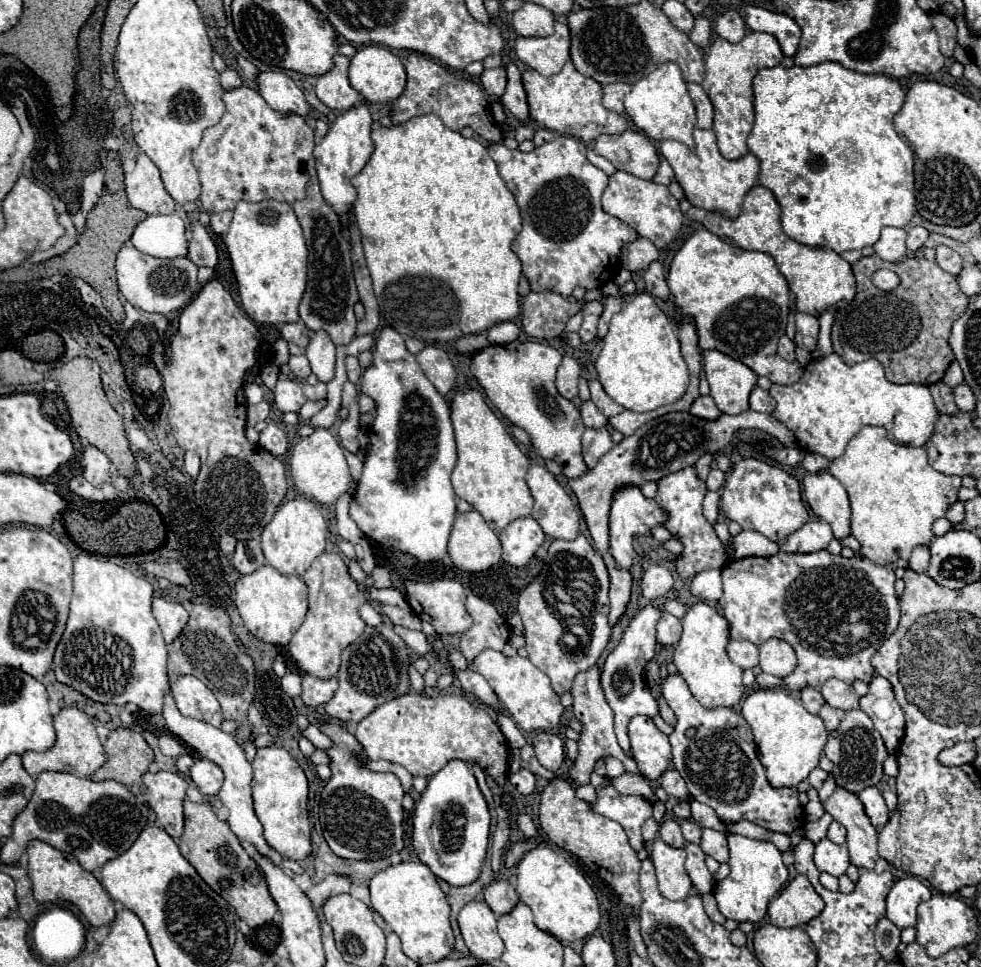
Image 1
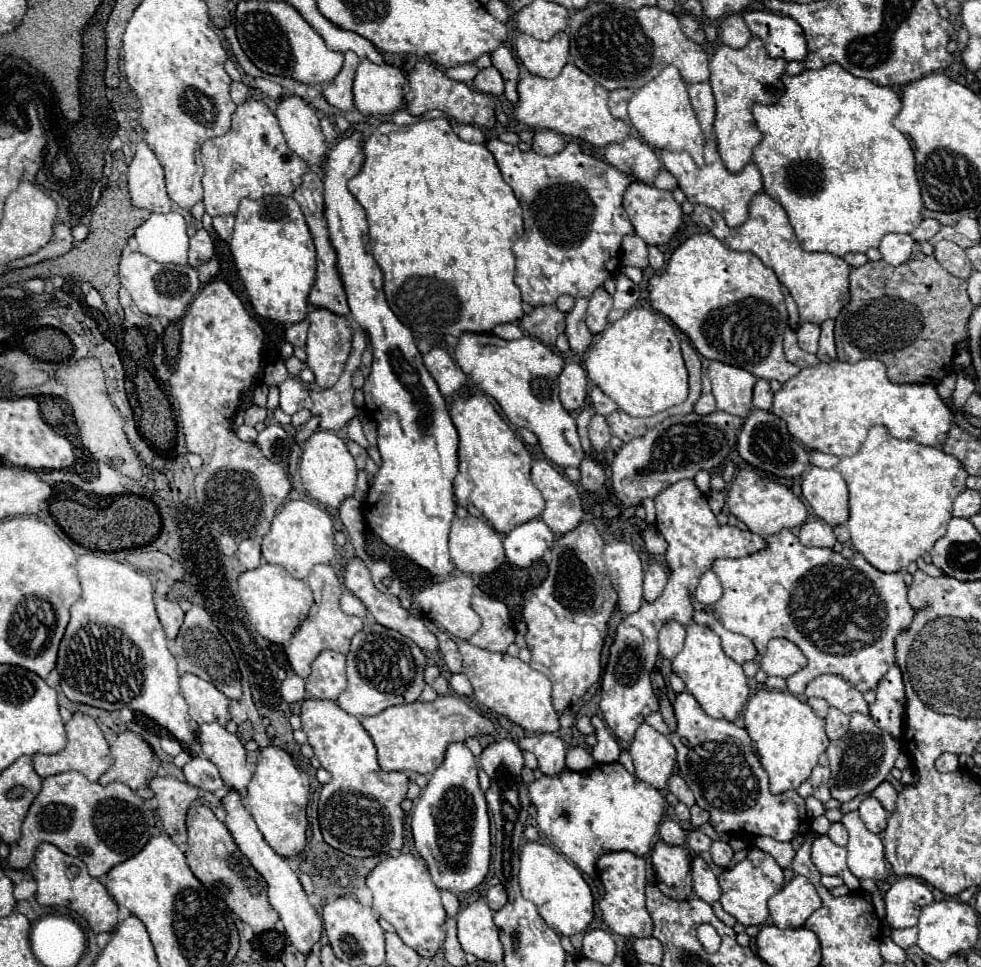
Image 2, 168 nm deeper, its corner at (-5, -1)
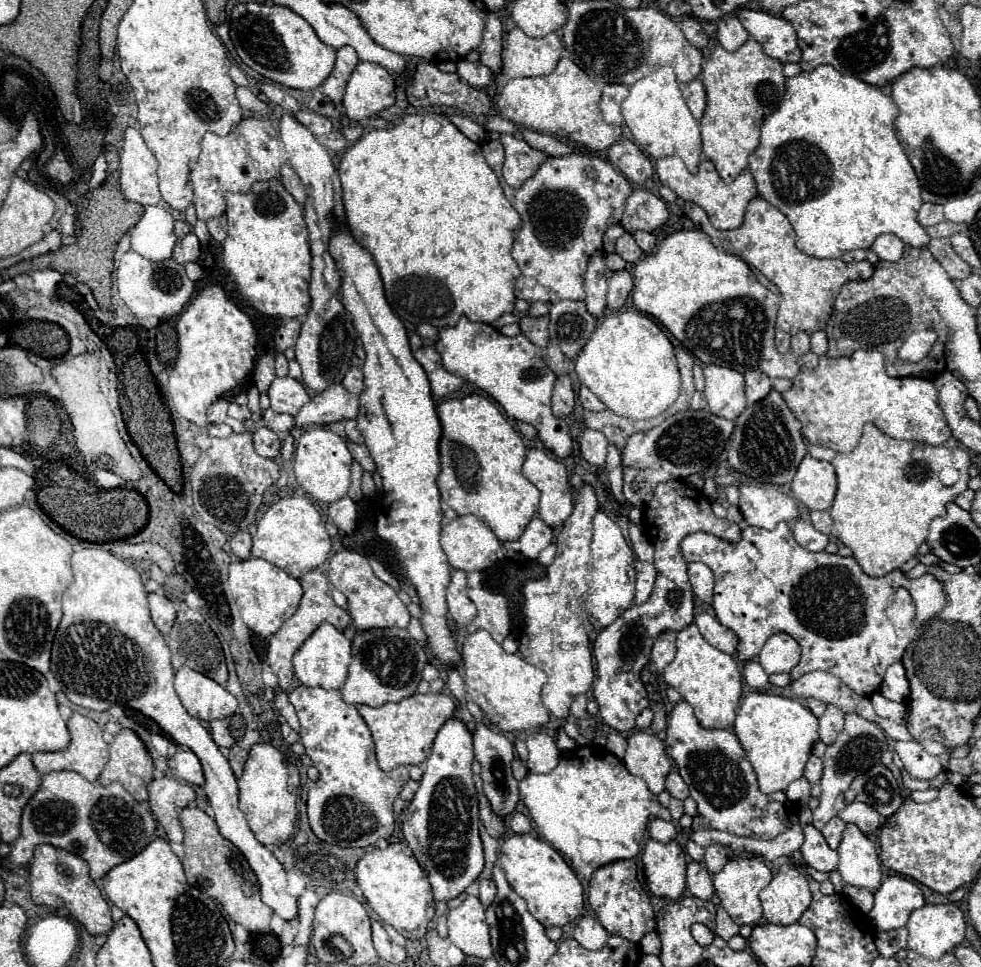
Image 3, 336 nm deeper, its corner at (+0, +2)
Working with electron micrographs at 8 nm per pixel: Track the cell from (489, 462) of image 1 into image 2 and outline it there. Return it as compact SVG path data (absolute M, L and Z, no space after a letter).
M479 394L479 396L455 400L451 406L451 420L459 432L459 474L455 476L453 482L457 506L467 508L471 516L487 518L493 524L493 528L501 534L511 532L515 526L523 522L539 518L545 508L545 500L541 492L535 488L535 484L531 482L531 456L525 450L523 442L515 436L515 432L497 414L489 398Z

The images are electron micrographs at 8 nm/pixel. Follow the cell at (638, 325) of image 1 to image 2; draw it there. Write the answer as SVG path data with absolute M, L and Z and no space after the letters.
M643 306L601 332L585 360L587 376L629 416L653 416L675 404L683 404L689 392L687 368L675 328L659 312Z

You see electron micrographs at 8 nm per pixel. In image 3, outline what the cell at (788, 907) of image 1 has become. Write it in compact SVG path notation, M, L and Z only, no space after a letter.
M794 865L778 873L772 883L760 891L760 901L764 917L770 923L796 923L812 901L806 873Z

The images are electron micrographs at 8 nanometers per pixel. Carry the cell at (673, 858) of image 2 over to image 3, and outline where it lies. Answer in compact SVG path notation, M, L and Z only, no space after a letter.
M648 839L646 845L644 845L642 863L646 867L648 887L654 895L660 895L660 897L666 897L666 899L678 899L678 897L684 895L684 889L686 889L686 855L676 841L660 843L660 841Z

